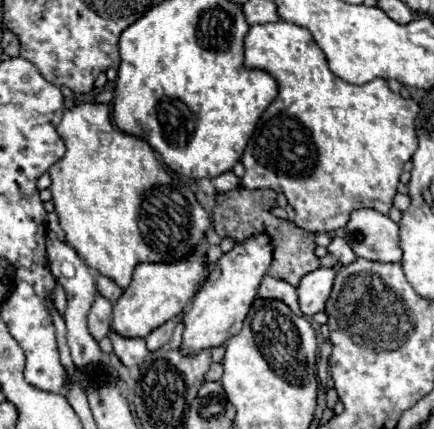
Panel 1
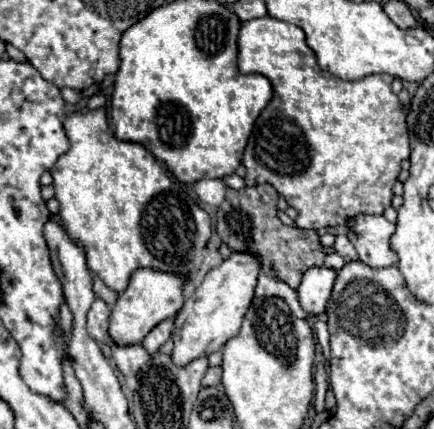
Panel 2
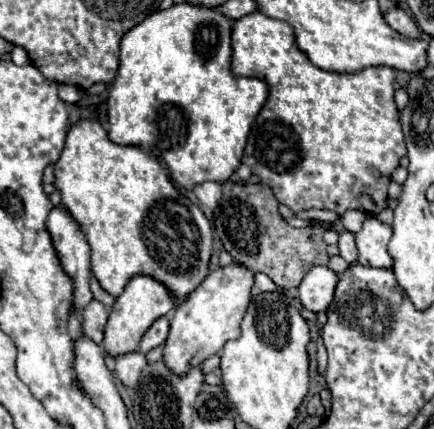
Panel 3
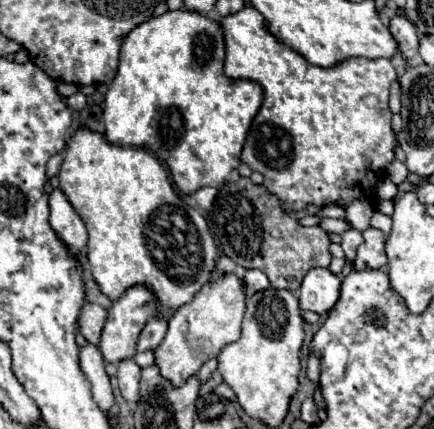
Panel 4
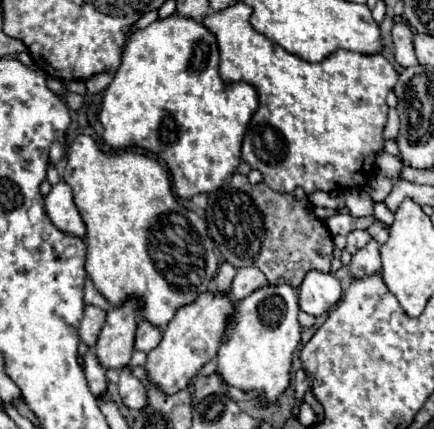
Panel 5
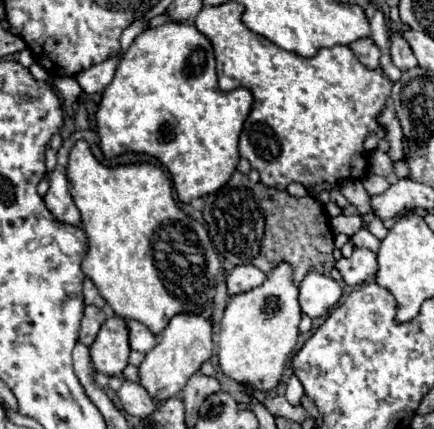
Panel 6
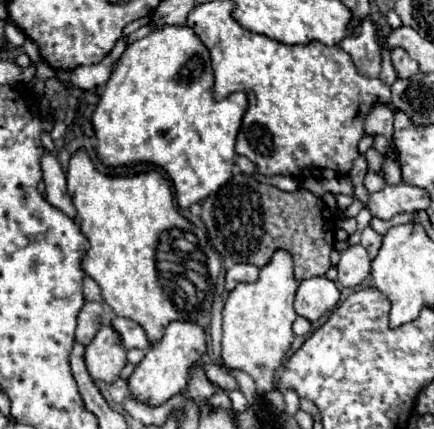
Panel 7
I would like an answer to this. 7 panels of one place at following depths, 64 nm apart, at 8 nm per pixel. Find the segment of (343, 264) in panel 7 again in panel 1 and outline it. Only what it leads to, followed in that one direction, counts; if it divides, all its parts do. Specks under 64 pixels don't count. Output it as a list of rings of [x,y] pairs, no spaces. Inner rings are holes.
[[[354,210],[344,228],[344,238],[354,254],[372,262],[400,262],[398,224],[376,210]]]

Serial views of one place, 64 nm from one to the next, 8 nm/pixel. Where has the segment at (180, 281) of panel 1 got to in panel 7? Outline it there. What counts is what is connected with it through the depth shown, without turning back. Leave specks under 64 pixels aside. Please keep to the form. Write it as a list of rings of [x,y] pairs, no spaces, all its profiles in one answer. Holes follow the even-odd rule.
[[[102,326],[94,340],[86,346],[86,368],[94,382],[112,384],[120,378],[122,368],[126,366],[126,350],[120,344],[120,336],[112,328]]]

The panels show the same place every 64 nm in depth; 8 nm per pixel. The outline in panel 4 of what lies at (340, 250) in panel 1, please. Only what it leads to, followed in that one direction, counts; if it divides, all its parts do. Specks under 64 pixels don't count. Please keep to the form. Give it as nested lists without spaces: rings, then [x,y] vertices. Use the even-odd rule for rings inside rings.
[[[348,230],[342,234],[342,250],[346,254],[346,258],[354,260],[356,258],[356,248],[364,242],[364,236],[360,230]]]

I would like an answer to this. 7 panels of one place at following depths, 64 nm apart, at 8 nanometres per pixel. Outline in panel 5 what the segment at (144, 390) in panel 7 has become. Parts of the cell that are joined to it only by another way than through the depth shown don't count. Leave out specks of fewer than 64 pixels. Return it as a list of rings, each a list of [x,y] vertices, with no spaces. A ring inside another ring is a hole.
[[[210,292],[200,296],[196,304],[188,304],[180,308],[170,320],[170,324],[166,326],[166,330],[162,332],[162,342],[148,352],[144,364],[148,382],[152,386],[158,386],[168,396],[176,394],[178,390],[184,390],[190,384],[190,380],[198,374],[198,370],[216,356],[232,308],[234,304],[228,296],[216,296]]]

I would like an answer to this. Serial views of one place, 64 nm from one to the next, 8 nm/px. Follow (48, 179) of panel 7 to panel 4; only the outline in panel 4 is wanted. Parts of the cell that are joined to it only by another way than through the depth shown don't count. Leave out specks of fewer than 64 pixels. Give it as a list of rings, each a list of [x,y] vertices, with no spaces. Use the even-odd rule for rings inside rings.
[[[54,188],[54,192],[48,196],[48,204],[50,204],[50,226],[70,246],[72,256],[76,256],[78,260],[84,258],[82,250],[86,246],[88,234],[82,218],[76,214],[76,210],[72,208],[72,204],[68,202],[68,198],[60,188]]]

